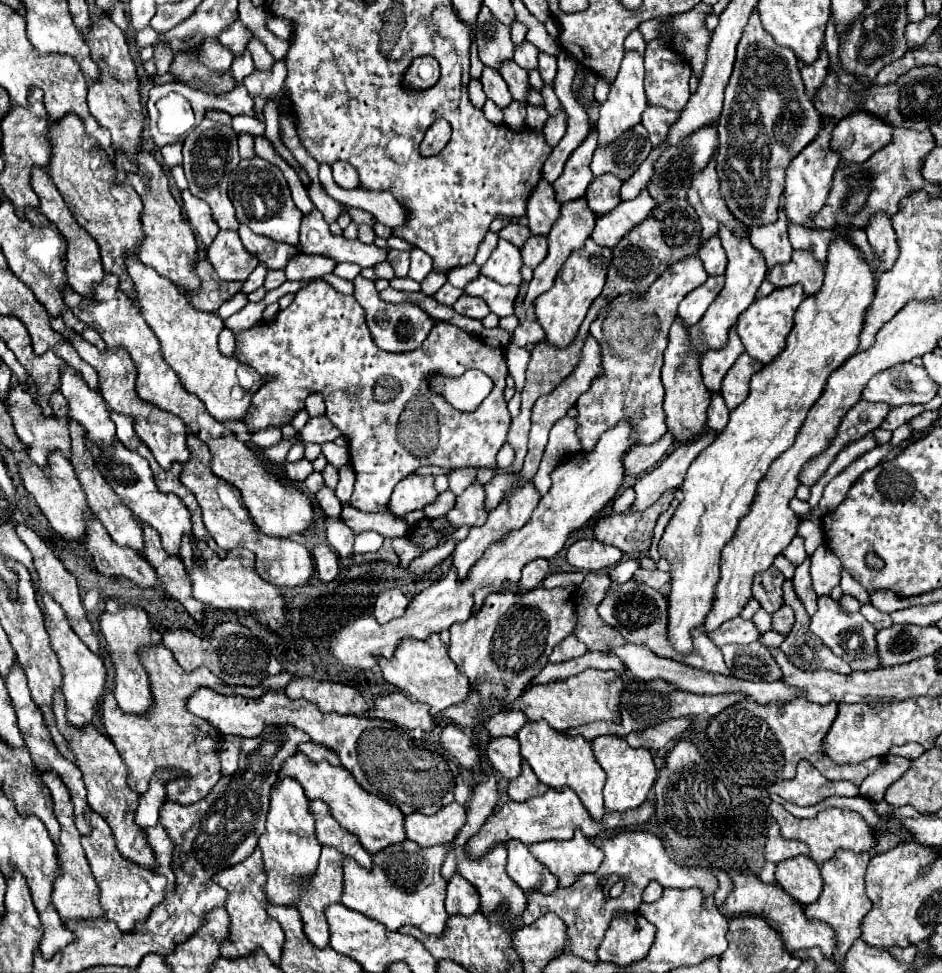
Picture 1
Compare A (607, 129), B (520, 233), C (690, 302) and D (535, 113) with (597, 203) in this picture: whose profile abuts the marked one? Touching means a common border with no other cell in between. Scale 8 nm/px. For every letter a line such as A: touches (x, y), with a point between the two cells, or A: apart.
A: apart
B: apart
C: apart
D: apart

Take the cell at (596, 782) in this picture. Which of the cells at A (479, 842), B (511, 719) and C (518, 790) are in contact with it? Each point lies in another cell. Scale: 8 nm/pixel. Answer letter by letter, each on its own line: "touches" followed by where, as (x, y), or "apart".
A: touches (580, 801)
B: touches (521, 727)
C: touches (532, 770)

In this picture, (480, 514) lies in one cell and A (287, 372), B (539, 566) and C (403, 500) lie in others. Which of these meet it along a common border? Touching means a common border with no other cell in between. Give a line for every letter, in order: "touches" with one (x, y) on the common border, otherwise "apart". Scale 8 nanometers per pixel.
A: touches (486, 467)
B: apart
C: apart

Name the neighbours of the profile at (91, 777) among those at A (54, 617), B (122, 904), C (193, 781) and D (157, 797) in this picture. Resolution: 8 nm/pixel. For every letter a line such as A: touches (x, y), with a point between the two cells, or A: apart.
A: touches (66, 714)
B: touches (119, 850)
C: touches (125, 764)
D: touches (134, 815)

